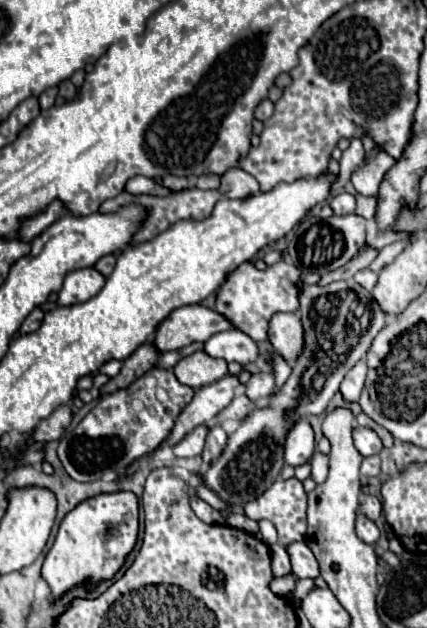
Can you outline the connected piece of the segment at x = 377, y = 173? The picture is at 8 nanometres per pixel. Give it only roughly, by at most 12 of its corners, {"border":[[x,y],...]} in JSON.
{"border":[[382,152],[352,174],[358,194],[378,198],[380,182],[396,160]]}

